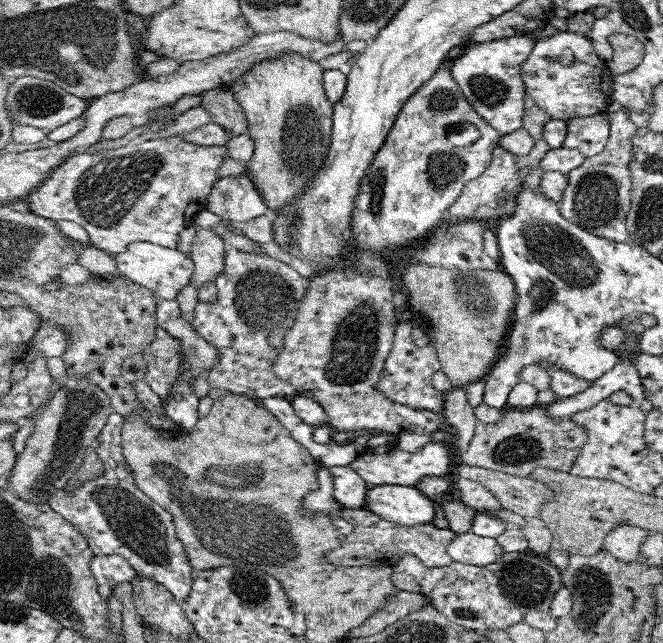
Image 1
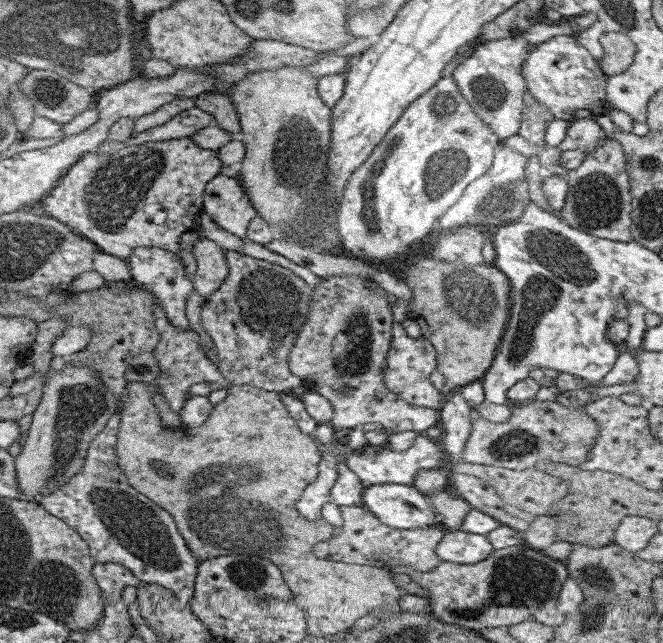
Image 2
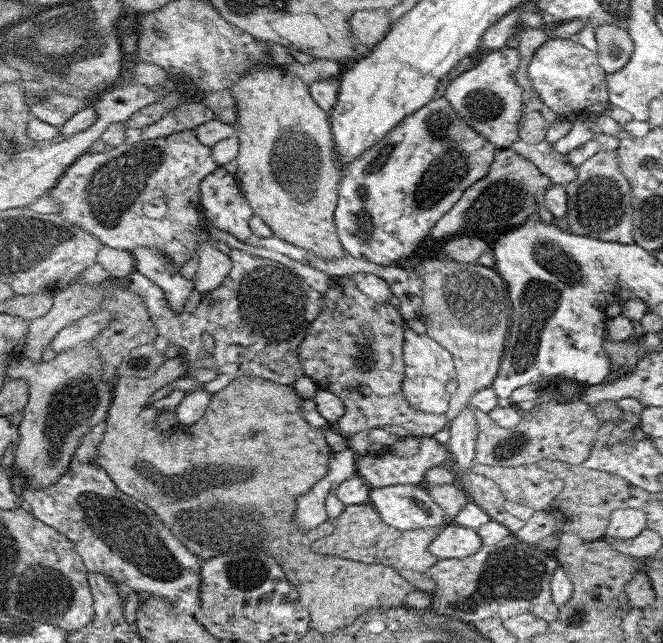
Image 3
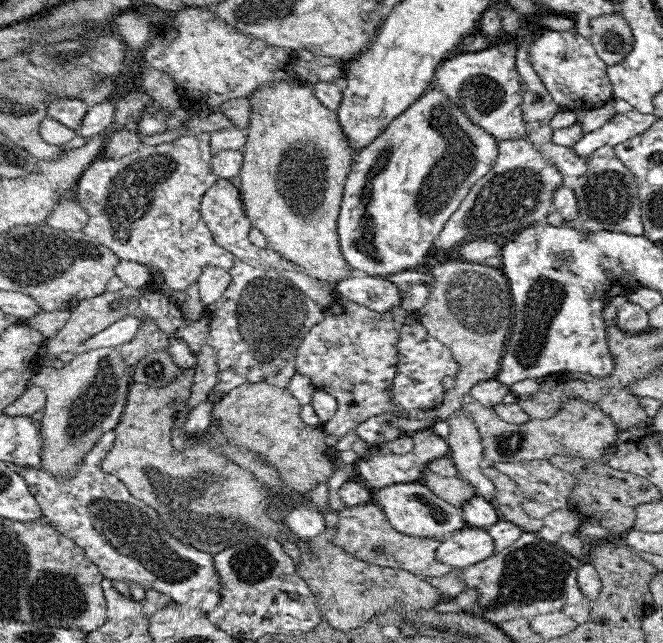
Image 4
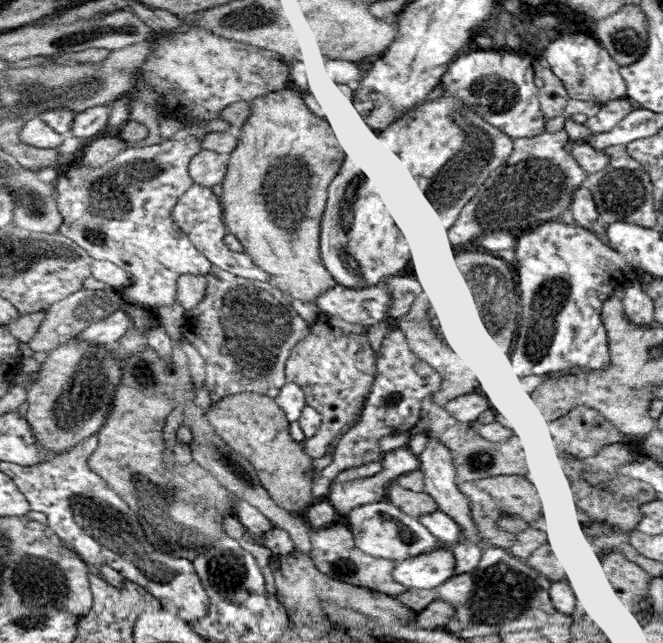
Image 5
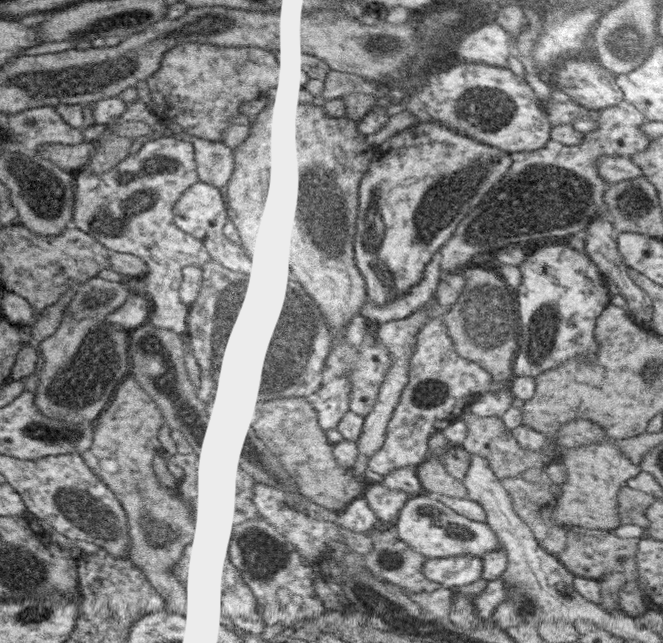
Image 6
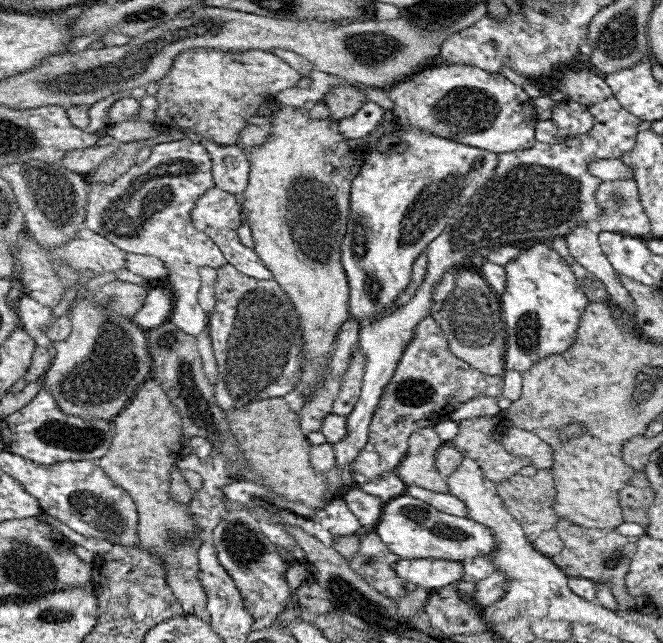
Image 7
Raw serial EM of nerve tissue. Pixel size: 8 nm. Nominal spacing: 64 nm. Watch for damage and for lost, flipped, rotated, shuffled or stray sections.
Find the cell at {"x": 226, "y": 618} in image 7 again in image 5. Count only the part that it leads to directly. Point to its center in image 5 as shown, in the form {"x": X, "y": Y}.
{"x": 82, "y": 508}

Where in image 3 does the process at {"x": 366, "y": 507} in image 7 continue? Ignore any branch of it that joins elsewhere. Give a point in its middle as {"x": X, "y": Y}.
{"x": 381, "y": 470}

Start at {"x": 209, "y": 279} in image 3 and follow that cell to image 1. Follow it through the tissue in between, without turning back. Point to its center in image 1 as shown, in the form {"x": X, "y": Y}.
{"x": 208, "y": 252}

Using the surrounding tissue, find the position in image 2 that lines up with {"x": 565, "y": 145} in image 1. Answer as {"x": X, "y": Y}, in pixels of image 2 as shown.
{"x": 562, "y": 147}

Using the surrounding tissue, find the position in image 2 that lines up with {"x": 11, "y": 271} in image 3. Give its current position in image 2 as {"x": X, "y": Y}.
{"x": 13, "y": 277}

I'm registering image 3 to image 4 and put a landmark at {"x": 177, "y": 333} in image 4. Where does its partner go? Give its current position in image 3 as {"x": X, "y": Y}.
{"x": 171, "y": 323}

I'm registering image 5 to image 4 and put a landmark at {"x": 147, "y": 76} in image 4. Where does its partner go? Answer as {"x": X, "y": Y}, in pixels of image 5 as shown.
{"x": 139, "y": 80}

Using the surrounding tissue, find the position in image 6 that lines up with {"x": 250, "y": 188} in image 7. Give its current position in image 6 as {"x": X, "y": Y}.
{"x": 237, "y": 186}

